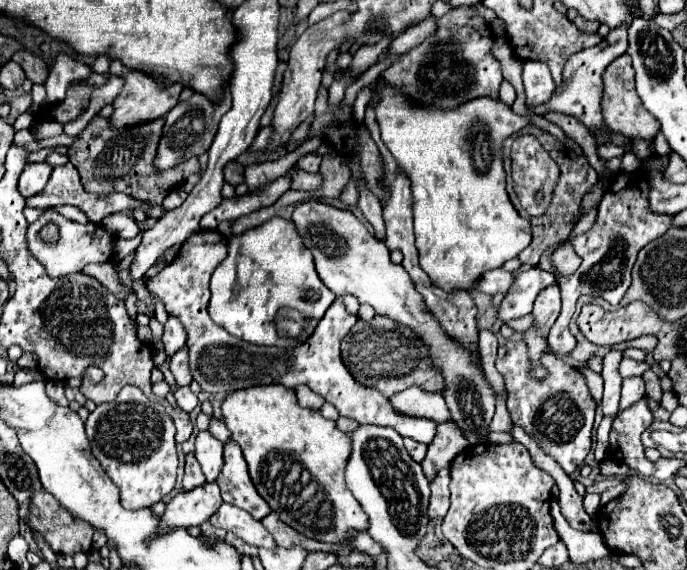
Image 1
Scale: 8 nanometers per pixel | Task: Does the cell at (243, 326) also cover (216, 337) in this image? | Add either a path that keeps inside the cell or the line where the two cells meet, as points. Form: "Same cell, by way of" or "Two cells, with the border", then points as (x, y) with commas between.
Two cells, with the border (211, 297), (208, 304), (208, 314), (218, 326), (225, 328), (232, 336), (236, 336), (236, 338), (245, 340), (250, 344), (277, 347)

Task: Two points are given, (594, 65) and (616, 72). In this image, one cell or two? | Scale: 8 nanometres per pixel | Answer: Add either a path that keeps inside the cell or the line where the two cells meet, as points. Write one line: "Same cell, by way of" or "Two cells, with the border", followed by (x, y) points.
Two cells, with the border (606, 131), (601, 113), (604, 91), (603, 73), (616, 58), (626, 53)

